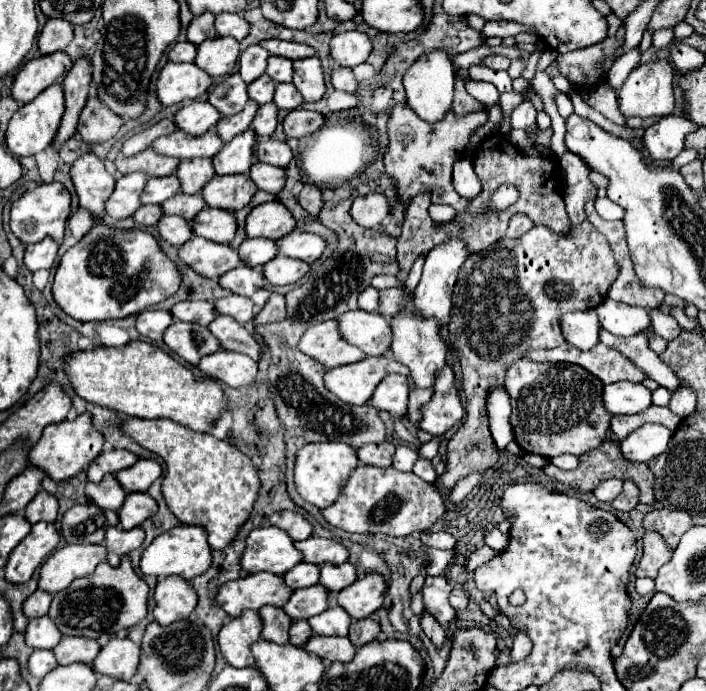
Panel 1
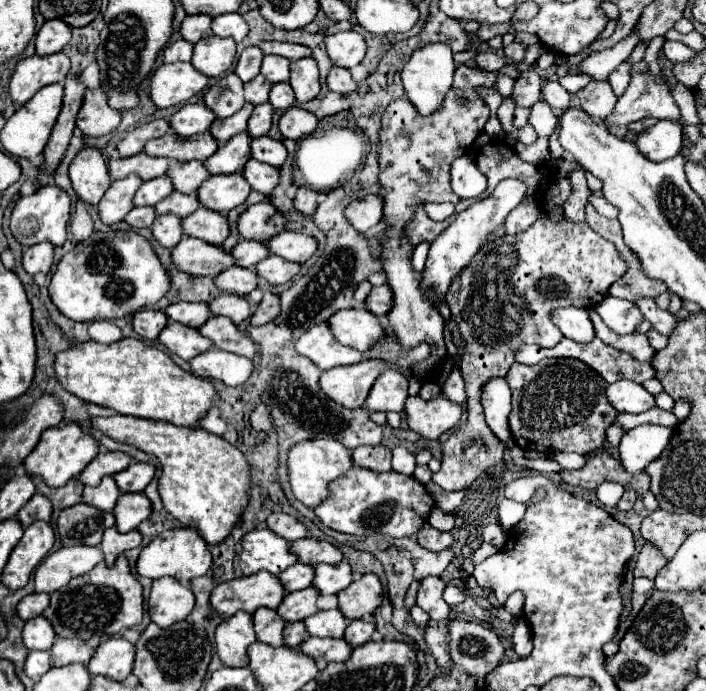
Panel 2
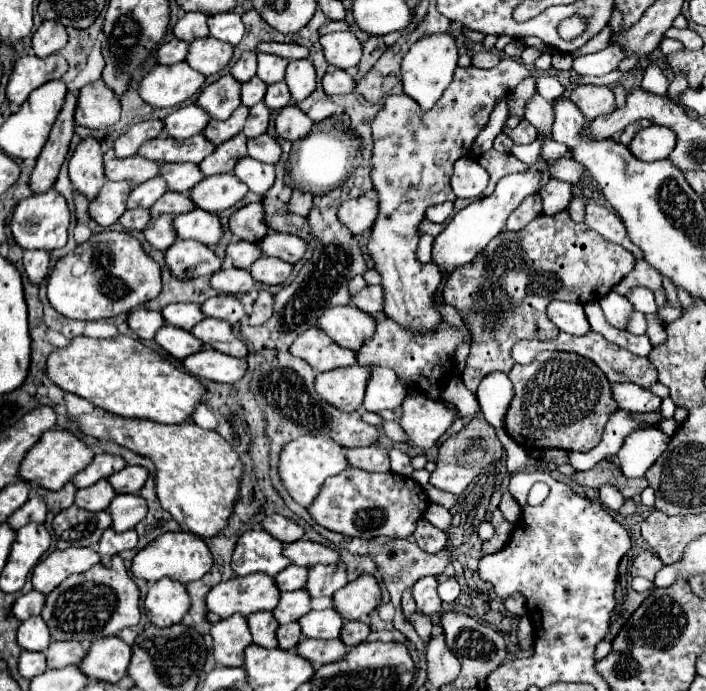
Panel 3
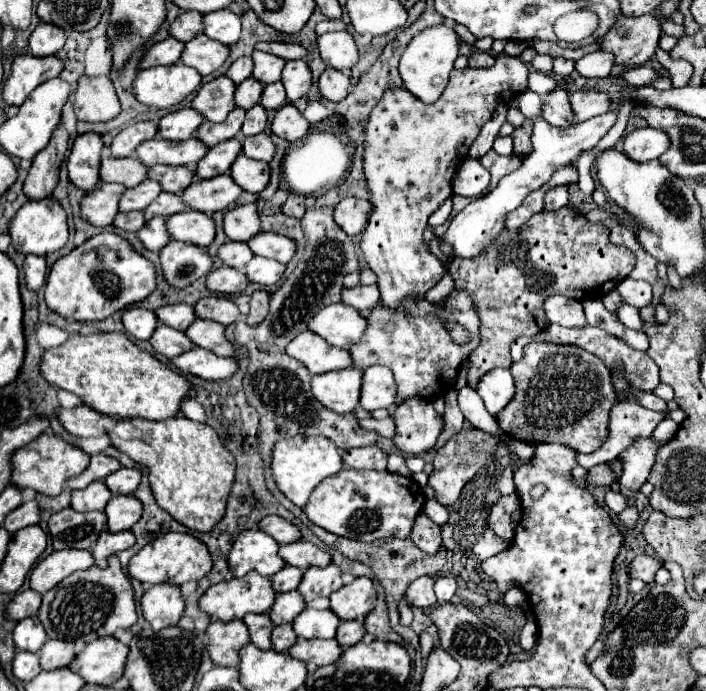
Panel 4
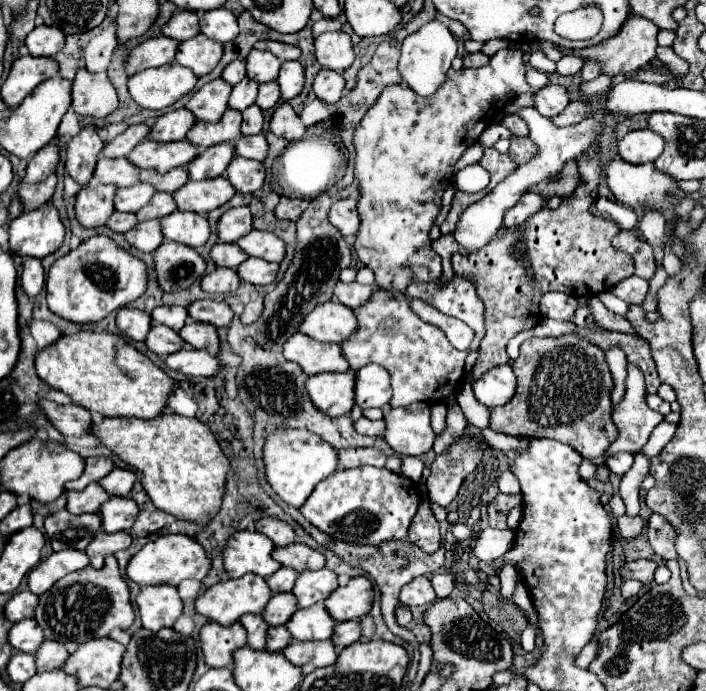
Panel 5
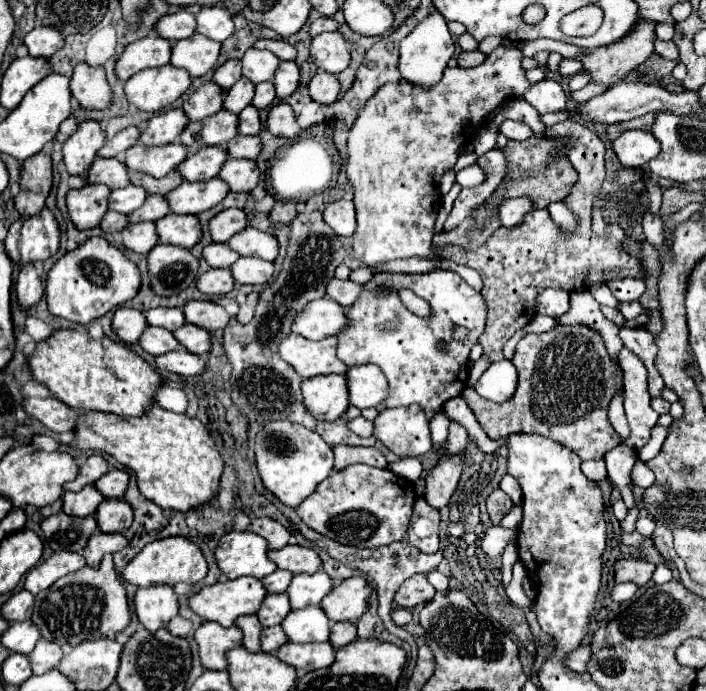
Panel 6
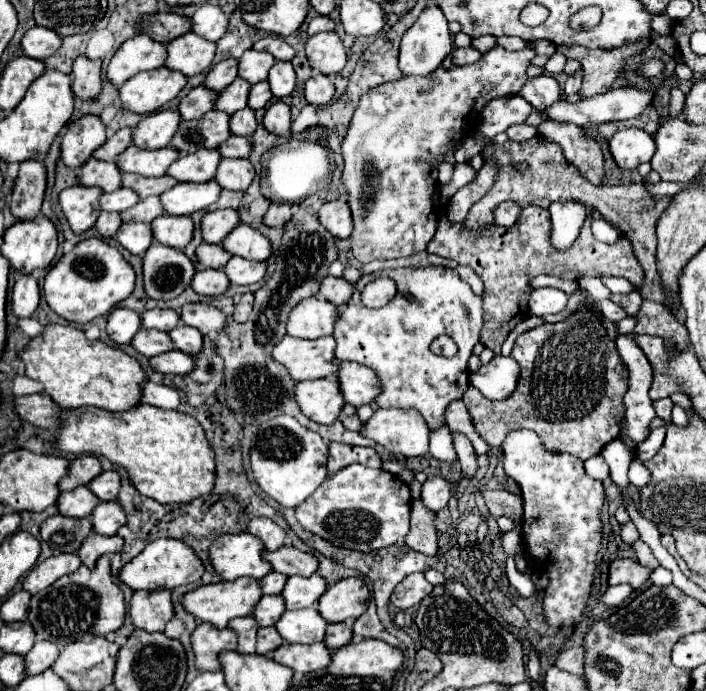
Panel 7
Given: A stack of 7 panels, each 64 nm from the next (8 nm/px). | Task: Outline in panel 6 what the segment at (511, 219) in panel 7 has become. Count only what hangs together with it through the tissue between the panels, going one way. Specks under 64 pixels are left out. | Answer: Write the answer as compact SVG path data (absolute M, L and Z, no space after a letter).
M510 198L504 200L500 206L500 224L506 228L514 228L522 222L522 218L532 210L532 202L528 198Z

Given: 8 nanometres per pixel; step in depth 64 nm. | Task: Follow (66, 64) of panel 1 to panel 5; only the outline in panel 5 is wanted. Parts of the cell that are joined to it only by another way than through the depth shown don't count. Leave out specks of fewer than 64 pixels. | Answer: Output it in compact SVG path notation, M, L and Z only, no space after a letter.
M20 56L14 60L8 78L2 84L2 100L8 108L20 106L20 102L44 80L58 74L58 64L52 58Z

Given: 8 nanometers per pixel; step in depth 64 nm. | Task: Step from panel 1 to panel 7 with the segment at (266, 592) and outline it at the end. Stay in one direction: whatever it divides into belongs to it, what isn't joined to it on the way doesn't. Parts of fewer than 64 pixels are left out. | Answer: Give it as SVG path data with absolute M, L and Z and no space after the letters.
M238 578L234 582L216 582L216 584L208 584L208 586L198 586L198 588L184 594L182 606L184 606L186 612L190 612L200 622L208 622L208 624L222 630L222 628L228 626L228 622L232 618L250 616L254 604L260 600L260 596L262 596L262 592L260 592L258 580L254 580L254 578Z

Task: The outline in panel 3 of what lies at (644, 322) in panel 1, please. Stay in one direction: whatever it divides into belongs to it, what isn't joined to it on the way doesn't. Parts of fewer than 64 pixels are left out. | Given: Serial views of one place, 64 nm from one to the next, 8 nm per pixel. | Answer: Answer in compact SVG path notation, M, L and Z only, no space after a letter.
M610 292L606 294L602 300L600 300L600 306L604 310L604 316L606 320L612 324L612 326L618 326L618 328L626 328L628 324L628 318L632 314L632 304L620 296L618 292Z

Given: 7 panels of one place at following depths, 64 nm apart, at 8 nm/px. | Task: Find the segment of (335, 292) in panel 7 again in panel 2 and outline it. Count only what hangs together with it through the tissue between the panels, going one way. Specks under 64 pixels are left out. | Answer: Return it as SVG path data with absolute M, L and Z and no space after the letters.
M374 286L368 294L366 308L376 316L388 314L388 310L392 308L392 290L388 286Z

